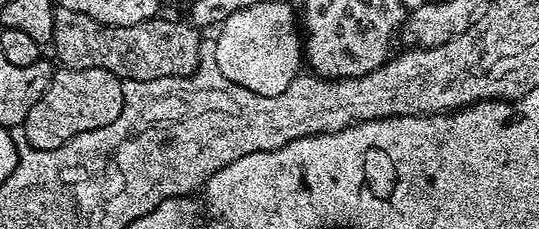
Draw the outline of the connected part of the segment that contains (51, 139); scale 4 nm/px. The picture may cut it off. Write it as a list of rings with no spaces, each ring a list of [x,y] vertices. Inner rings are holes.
[[[64,67],[53,72],[46,95],[34,103],[30,115],[24,120],[22,132],[28,136],[25,137],[27,144],[33,145],[35,149],[57,149],[78,135],[92,133],[114,123],[123,106],[124,81],[108,69]]]

